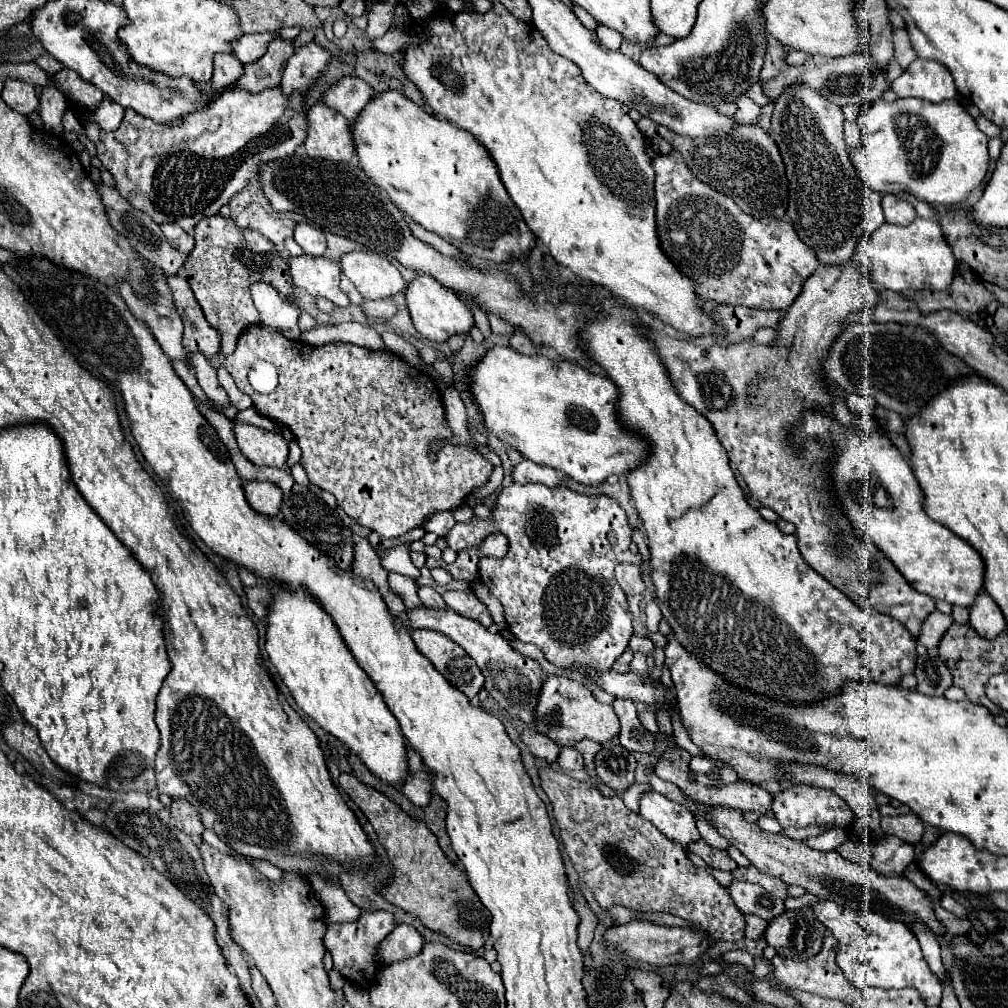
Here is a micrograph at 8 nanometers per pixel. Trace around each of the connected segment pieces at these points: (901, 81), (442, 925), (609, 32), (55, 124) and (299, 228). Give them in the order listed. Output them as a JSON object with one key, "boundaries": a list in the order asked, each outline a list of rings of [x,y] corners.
{"boundaries":[[[[916,59],[910,63],[910,67],[892,83],[892,91],[898,97],[920,97],[932,103],[958,95],[950,71],[932,59]]],[[[342,773],[340,785],[354,801],[358,801],[358,807],[368,817],[380,837],[380,843],[388,851],[390,861],[396,861],[394,881],[392,885],[380,889],[382,897],[386,897],[390,903],[404,909],[406,913],[418,917],[424,927],[446,935],[450,941],[464,947],[480,949],[490,935],[488,925],[492,921],[492,915],[480,903],[466,873],[454,867],[442,853],[436,835],[422,821],[406,815],[396,803],[392,803],[388,797],[374,791],[372,787],[364,785],[354,775]]],[[[598,25],[596,35],[598,35],[598,41],[608,49],[614,49],[614,51],[620,49],[623,38],[617,31],[604,27],[604,25]]],[[[54,87],[42,89],[40,93],[40,115],[44,121],[44,127],[48,131],[52,131],[54,135],[62,133],[62,117],[68,109],[68,101],[66,97],[62,97],[62,93]]],[[[298,223],[294,227],[294,239],[296,243],[304,249],[308,255],[324,255],[326,253],[326,237],[320,229],[308,225],[308,223]]]]}

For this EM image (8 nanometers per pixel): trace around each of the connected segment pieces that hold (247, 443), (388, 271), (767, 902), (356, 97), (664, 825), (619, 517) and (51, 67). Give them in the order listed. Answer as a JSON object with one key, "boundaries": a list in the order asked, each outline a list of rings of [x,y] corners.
{"boundaries":[[[[234,425],[234,435],[240,451],[254,465],[286,469],[288,441],[280,433],[272,433],[254,425]]],[[[352,251],[340,259],[344,275],[364,299],[388,299],[406,289],[400,271],[374,251]]],[[[732,881],[728,891],[732,893],[732,897],[734,897],[734,901],[742,913],[752,913],[752,915],[758,915],[766,921],[784,913],[784,901],[770,895],[760,885],[744,883],[744,881]]],[[[344,77],[330,91],[326,91],[324,103],[334,107],[346,119],[356,121],[358,113],[370,103],[372,97],[374,97],[372,87],[368,87],[362,79],[358,79],[358,77]]],[[[656,791],[642,795],[640,815],[644,819],[652,821],[658,827],[658,831],[664,833],[668,839],[672,839],[684,847],[700,839],[692,813]]],[[[540,483],[510,485],[498,495],[498,503],[492,509],[492,519],[470,523],[456,523],[444,537],[448,547],[462,551],[464,545],[480,545],[490,533],[504,533],[510,541],[506,557],[482,557],[478,563],[478,575],[488,585],[490,593],[500,599],[510,633],[524,641],[534,643],[544,657],[560,667],[594,667],[594,671],[610,671],[612,663],[626,651],[632,637],[632,613],[628,609],[626,595],[614,579],[618,563],[642,563],[640,555],[630,553],[632,529],[628,525],[624,509],[616,499],[606,495],[580,495],[568,487],[546,487]]],[[[44,53],[42,57],[38,57],[36,63],[38,63],[46,73],[50,73],[50,75],[54,75],[54,73],[58,73],[58,71],[64,69],[64,65],[62,65],[58,59],[54,59],[52,55],[48,55],[48,53]]]]}

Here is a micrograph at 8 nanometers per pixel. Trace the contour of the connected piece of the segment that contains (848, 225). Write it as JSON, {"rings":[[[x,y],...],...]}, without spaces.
{"rings":[[[790,85],[774,103],[770,135],[780,149],[790,181],[790,201],[784,219],[794,225],[798,237],[812,247],[818,259],[826,265],[844,265],[848,259],[852,259],[856,245],[876,229],[876,201],[880,203],[880,197],[858,179],[858,173],[848,159],[842,121],[842,109],[826,101],[826,97],[822,97],[822,93],[814,91],[810,85]]]}

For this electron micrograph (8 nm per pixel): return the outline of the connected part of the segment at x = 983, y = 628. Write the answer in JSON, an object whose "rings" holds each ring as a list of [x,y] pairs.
{"rings":[[[986,591],[978,595],[976,605],[970,609],[970,625],[984,639],[996,639],[1006,629],[1006,621],[1000,607]]]}

